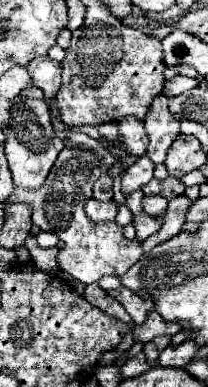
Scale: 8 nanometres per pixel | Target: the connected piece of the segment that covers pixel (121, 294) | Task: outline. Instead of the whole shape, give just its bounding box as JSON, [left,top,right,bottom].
[109,285,153,325]

